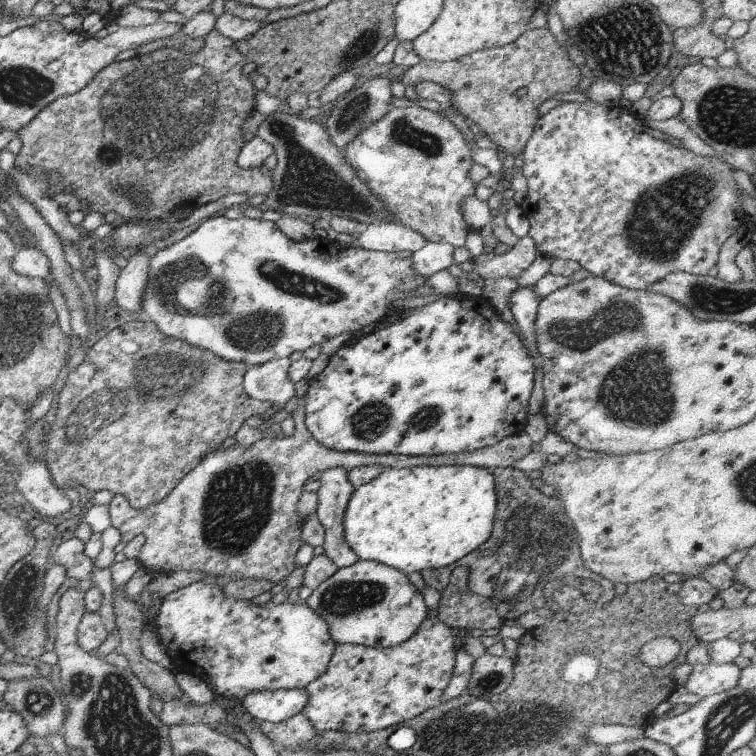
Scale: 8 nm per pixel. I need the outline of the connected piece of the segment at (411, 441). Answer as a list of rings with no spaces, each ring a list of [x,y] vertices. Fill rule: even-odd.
[[[456,294],[454,297],[445,297],[431,304],[416,308],[408,318],[378,330],[372,335],[358,337],[352,342],[343,345],[335,352],[328,362],[328,366],[310,380],[310,388],[305,395],[306,421],[310,434],[322,446],[340,453],[364,453],[367,455],[406,455],[407,457],[427,457],[432,455],[451,455],[475,451],[495,445],[504,438],[522,433],[528,422],[528,401],[534,388],[535,366],[522,348],[520,338],[498,316],[483,298]]]

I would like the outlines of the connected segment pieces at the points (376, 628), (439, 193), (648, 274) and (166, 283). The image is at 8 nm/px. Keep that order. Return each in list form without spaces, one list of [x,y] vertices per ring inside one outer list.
[[[364,559],[338,569],[313,590],[306,604],[324,617],[338,645],[348,643],[390,648],[406,642],[428,616],[423,592],[410,583],[409,575]]]
[[[418,105],[408,107],[394,107],[388,113],[386,113],[379,121],[369,125],[365,128],[347,147],[345,150],[345,159],[349,164],[349,167],[353,168],[353,171],[357,172],[357,175],[371,188],[373,195],[378,195],[385,202],[384,211],[392,211],[395,218],[390,223],[402,223],[407,227],[412,227],[417,232],[421,232],[430,243],[435,242],[448,242],[453,247],[465,246],[467,243],[467,230],[465,229],[466,222],[463,219],[461,213],[461,202],[467,196],[476,194],[478,184],[475,184],[470,179],[470,168],[472,168],[472,152],[466,145],[466,141],[463,138],[463,134],[459,129],[444,115],[432,111],[430,109],[420,107]]]
[[[568,102],[543,114],[531,132],[528,142],[523,148],[522,170],[528,180],[528,193],[523,210],[531,229],[529,235],[537,246],[538,254],[552,256],[554,259],[575,260],[582,268],[594,277],[600,277],[619,284],[627,289],[642,290],[657,283],[667,274],[684,271],[697,275],[708,275],[710,269],[717,264],[719,254],[729,236],[744,224],[747,215],[738,204],[736,181],[731,176],[731,166],[723,160],[699,156],[682,146],[673,146],[669,141],[657,140],[646,131],[636,134],[634,130],[624,130],[622,134],[622,112],[612,112],[610,105],[593,103]]]
[[[225,215],[211,216],[203,220],[198,229],[188,237],[172,244],[171,246],[149,252],[149,284],[143,304],[144,316],[157,324],[157,327],[165,334],[172,335],[175,339],[185,340],[190,347],[200,347],[202,351],[212,351],[213,355],[227,361],[245,362],[245,365],[257,365],[272,359],[289,357],[292,352],[304,352],[311,346],[320,346],[322,342],[340,336],[342,332],[353,334],[356,330],[376,324],[399,311],[400,305],[391,308],[390,304],[402,298],[414,296],[414,290],[424,286],[427,276],[417,275],[413,269],[413,252],[408,251],[375,251],[362,247],[339,246],[336,242],[314,237],[310,240],[296,242],[290,240],[273,221],[264,219],[251,219],[249,217],[228,219]]]

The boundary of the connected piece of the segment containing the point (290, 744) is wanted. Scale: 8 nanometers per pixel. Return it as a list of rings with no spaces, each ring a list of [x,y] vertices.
[[[302,712],[277,723],[264,721],[260,730],[278,748],[298,749],[306,747],[316,738],[318,731]]]

